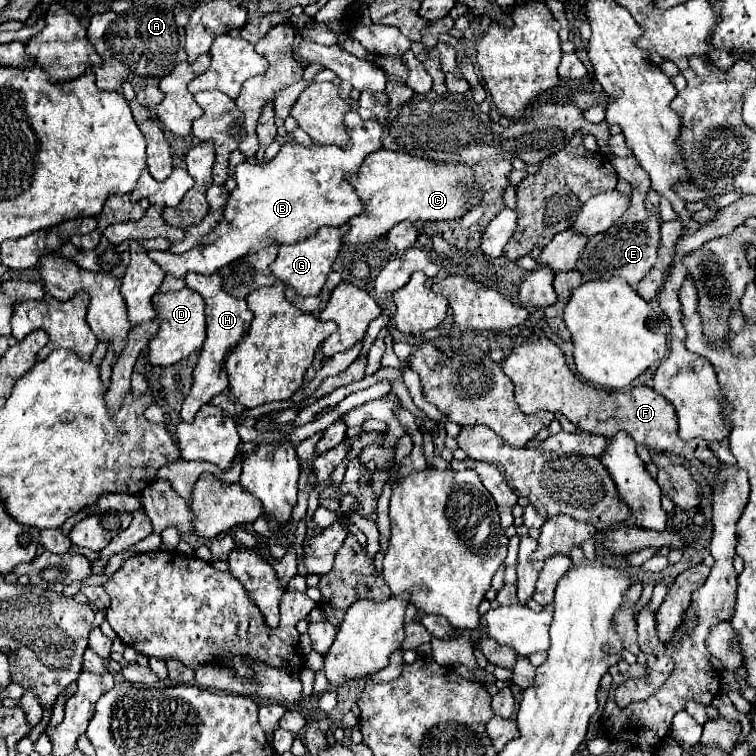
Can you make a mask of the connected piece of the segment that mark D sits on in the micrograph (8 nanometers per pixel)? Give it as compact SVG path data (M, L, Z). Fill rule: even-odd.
M189 287L175 293L157 293L153 303L159 307L161 329L155 339L149 343L149 363L159 367L169 367L181 359L187 359L191 353L199 351L205 343L205 299L191 291Z

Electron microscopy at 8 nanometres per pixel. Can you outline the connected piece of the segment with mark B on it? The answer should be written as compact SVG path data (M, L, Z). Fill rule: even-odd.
M357 111L345 113L345 129L351 139L351 145L347 149L337 145L319 145L313 143L311 147L303 147L299 143L285 143L275 159L269 159L265 165L255 163L241 163L235 167L235 181L237 187L233 189L223 213L225 219L205 237L205 243L183 253L183 255L171 255L169 251L149 251L149 257L161 265L165 273L171 273L175 277L185 277L187 273L201 273L209 275L217 269L225 267L227 263L247 255L249 251L257 251L269 243L297 243L309 235L315 235L319 227L337 227L347 223L351 217L357 217L365 213L363 201L353 191L353 185L349 183L349 177L357 175L359 165L369 153L375 153L381 149L381 133L383 125L377 121L363 121Z

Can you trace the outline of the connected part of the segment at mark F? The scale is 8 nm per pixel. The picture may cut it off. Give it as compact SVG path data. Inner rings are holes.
M535 339L523 343L503 359L501 363L505 375L515 385L515 399L523 413L535 411L559 411L563 413L575 427L587 433L597 433L603 437L613 437L617 431L625 429L637 445L645 445L651 451L669 451L683 459L697 459L707 465L717 465L719 461L709 451L705 441L681 441L677 435L677 411L671 403L661 397L655 389L647 385L637 385L633 389L623 391L605 391L591 387L577 379L561 353L561 349L549 339Z

